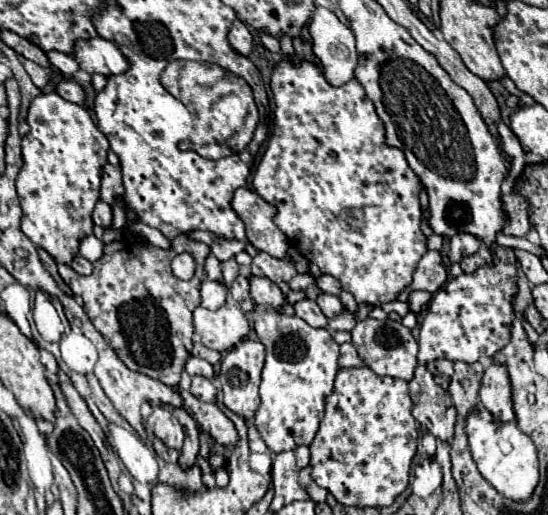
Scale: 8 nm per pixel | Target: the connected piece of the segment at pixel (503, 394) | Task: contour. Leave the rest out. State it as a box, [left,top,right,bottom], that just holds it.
[479,364,515,424]

